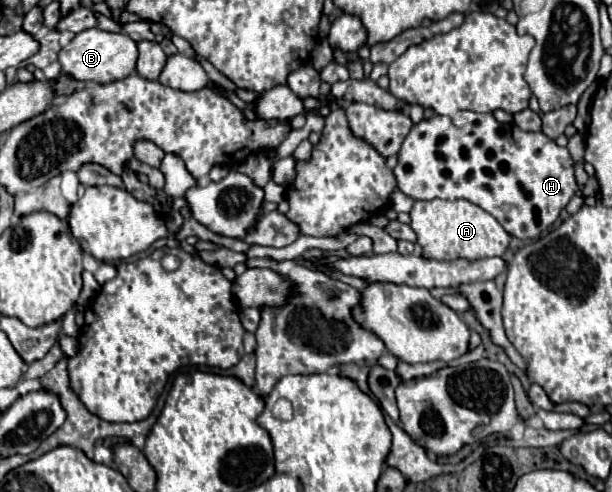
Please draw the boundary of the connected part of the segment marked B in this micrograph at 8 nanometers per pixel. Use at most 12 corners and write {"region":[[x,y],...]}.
{"region":[[99,28],[59,52],[63,72],[109,84],[135,72],[137,44]]}

